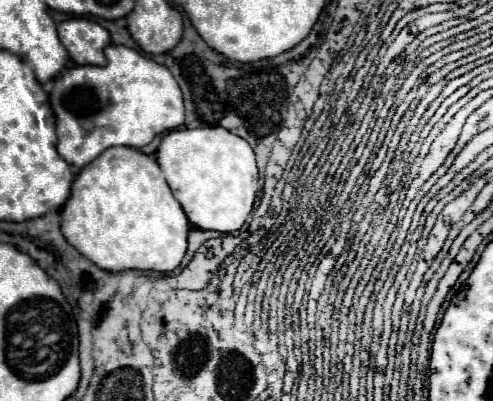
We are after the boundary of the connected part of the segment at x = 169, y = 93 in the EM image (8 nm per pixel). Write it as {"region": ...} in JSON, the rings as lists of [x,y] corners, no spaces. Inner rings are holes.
{"region":[[[109,45],[105,57],[105,67],[83,65],[67,69],[49,95],[57,119],[57,151],[75,167],[85,167],[113,145],[141,149],[155,135],[177,129],[185,121],[181,89],[167,67],[123,45]],[[103,103],[111,107],[101,107]]]}

